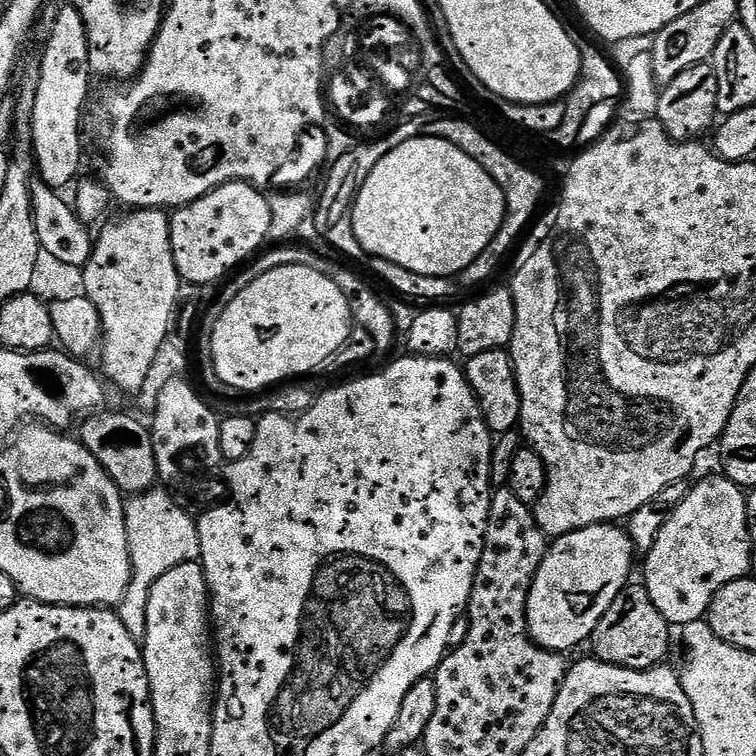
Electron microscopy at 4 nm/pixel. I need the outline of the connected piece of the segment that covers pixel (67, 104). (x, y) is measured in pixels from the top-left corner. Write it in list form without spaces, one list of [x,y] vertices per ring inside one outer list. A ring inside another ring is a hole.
[[[70,2],[65,3],[65,8],[56,8],[54,30],[50,30],[50,38],[43,41],[42,47],[44,53],[38,57],[40,81],[32,115],[32,151],[36,153],[39,179],[53,186],[71,185],[81,175],[80,115],[88,100],[90,46],[86,22],[82,22],[82,14]]]

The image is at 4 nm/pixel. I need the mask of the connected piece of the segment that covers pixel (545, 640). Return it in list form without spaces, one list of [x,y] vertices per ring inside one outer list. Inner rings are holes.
[[[595,524],[582,530],[574,530],[565,536],[557,536],[549,543],[542,566],[532,583],[528,595],[528,632],[540,648],[568,654],[571,648],[587,641],[598,626],[602,614],[610,610],[614,598],[630,583],[634,545],[632,537],[623,527],[611,524]]]

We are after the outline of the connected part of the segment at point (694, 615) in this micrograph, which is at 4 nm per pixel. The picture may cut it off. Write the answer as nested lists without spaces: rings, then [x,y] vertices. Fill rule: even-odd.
[[[723,474],[717,476],[708,476],[705,480],[700,480],[695,485],[694,483],[689,487],[686,498],[682,498],[682,502],[677,504],[675,508],[668,513],[668,521],[662,526],[662,530],[658,534],[658,538],[654,538],[654,546],[643,557],[644,560],[644,577],[642,583],[644,589],[650,594],[650,602],[654,602],[654,606],[658,606],[658,610],[662,614],[662,618],[666,618],[669,625],[683,626],[694,622],[695,620],[703,620],[707,617],[708,607],[712,604],[714,594],[718,594],[718,590],[722,590],[722,586],[726,586],[735,580],[745,579],[749,575],[748,572],[752,568],[752,532],[748,522],[748,497],[745,489],[741,488],[739,484],[728,479]]]

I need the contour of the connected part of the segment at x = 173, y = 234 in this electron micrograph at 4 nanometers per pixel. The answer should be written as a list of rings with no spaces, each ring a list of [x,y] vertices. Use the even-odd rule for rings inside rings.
[[[231,180],[228,184],[210,190],[202,198],[190,202],[184,208],[177,208],[171,213],[170,246],[176,273],[183,283],[205,286],[204,284],[212,284],[215,280],[223,281],[229,273],[239,269],[249,257],[261,251],[260,243],[269,239],[272,206],[269,197],[267,195],[264,197],[260,192],[263,191],[257,185],[249,184],[247,180]]]

